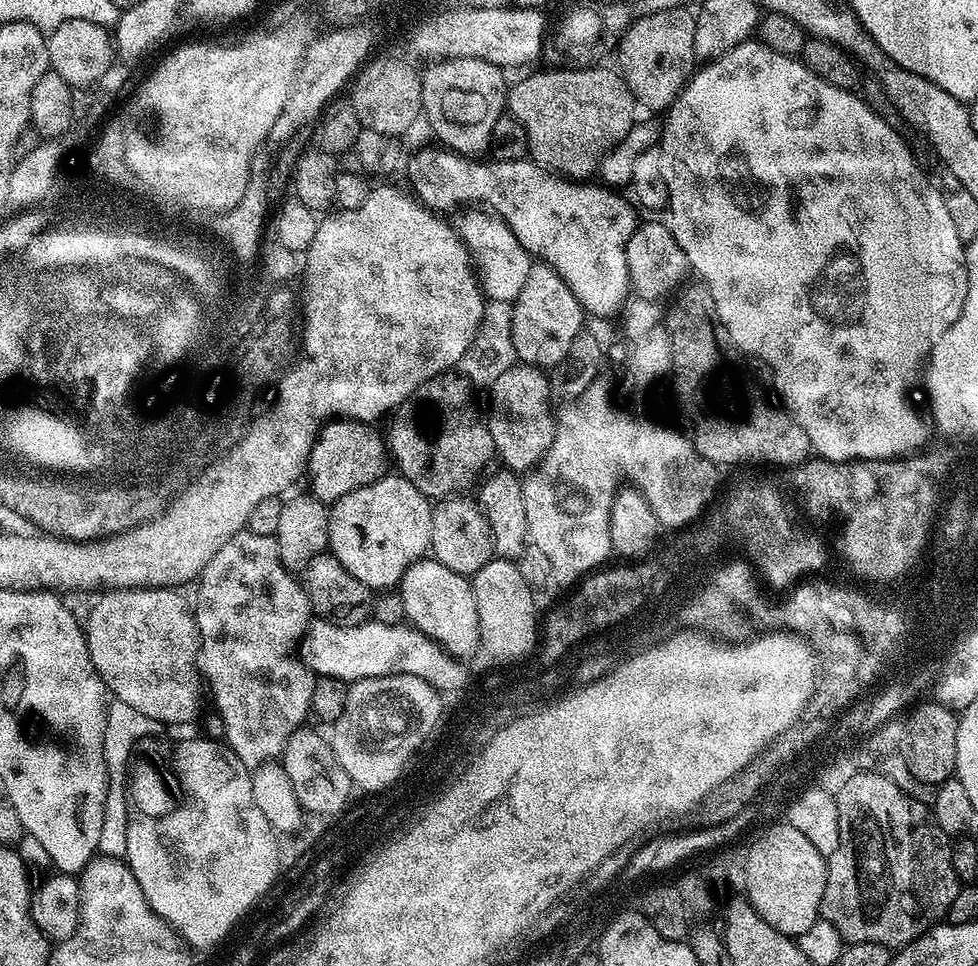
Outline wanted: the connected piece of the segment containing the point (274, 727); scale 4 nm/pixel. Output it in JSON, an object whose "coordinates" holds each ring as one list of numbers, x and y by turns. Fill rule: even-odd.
{"coordinates":[[247,530,234,534,230,542,224,543,218,554,206,562,206,566,198,577,196,588,196,604,194,600,194,615,196,618,196,631,200,634,200,654,198,657,198,667,206,681,206,688,212,691,212,700,216,703,216,712,220,715,220,724,224,727,223,739,226,741,233,754,241,760,250,770,260,767,262,763,275,761,283,753,286,742,293,736,305,723,304,719,309,719,312,711,312,695,314,686,317,682,317,675,304,663,298,655,298,649,302,641,308,635,308,626,314,619,312,607,308,604,308,595,304,592,303,583,293,573,289,572,288,567,282,562,280,557,280,547,275,536,266,534,254,534]]}

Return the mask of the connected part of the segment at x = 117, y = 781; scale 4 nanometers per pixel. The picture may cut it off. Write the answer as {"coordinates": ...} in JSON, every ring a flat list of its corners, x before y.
{"coordinates":[[109,699,106,710,106,734,102,742,102,758,108,771,106,802,102,810,102,838,99,851,106,856,126,857,126,838,128,837,128,782,130,765,141,740,161,735,162,725,154,718,146,718,139,710,126,706,126,702]]}

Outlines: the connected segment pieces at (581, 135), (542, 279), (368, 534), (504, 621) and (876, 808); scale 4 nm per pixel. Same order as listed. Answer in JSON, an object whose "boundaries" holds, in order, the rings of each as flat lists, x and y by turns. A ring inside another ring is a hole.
{"boundaries":[[[568,66,553,67,553,72,532,72,524,76,516,85,509,87,506,92,506,108,522,126,526,126,528,139,528,156,538,166,547,168,549,172,557,173,577,182,599,169,600,164,613,152,630,134,632,125,637,123,638,105,632,97,632,92,626,86,619,71,593,66,591,68,573,68]],[[533,263,526,278,526,286,518,294,512,307,512,337,516,359,521,364,551,370,566,358,570,344,580,328,585,327,584,307,574,298,570,286,546,263]],[[386,474,373,484,362,486,331,505,328,513,328,548,333,556,373,590,392,590,399,585,404,571,416,560,429,555,432,546,432,510,429,497,423,496,405,476]],[[493,558,470,578,478,624,483,625,484,644,532,644,532,604,521,577,519,563]],[[875,770,856,773,835,794,836,805,838,806,840,837,838,838,838,850,834,850,834,854,827,857,826,860,828,873,826,874,826,890,822,894,822,902,820,903,820,915,823,920,830,922,834,926,834,930,838,930,838,934,849,945,876,943,878,946,884,946,889,950,899,950,905,944,919,941,923,932,927,932,929,928,937,927,947,917,950,910,950,902,954,902,954,894,958,894,962,881,954,874,954,862,952,861,953,841,936,825,929,805,916,801,910,794,904,793,891,775,889,777,883,776,881,772,880,770]]]}

